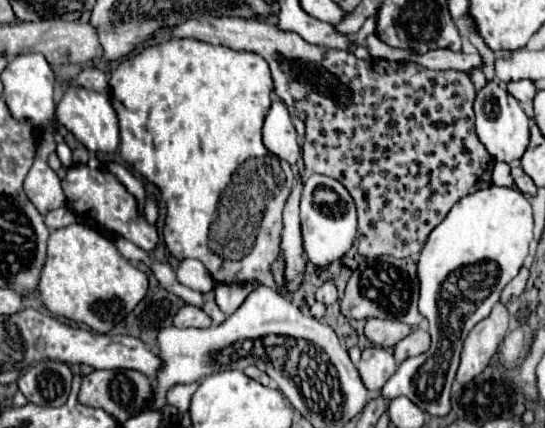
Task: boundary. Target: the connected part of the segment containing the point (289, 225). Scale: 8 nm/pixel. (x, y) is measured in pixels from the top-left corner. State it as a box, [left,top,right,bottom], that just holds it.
[281,173,303,291]

